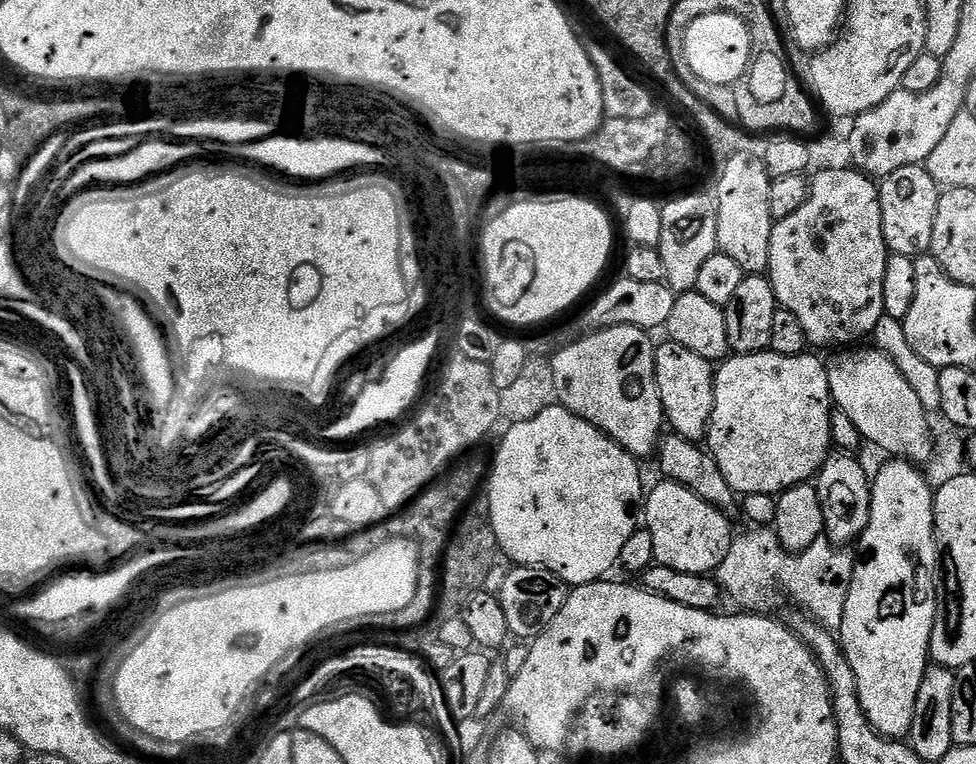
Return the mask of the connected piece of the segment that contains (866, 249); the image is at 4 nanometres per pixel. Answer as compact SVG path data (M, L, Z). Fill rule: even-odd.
M855 167L825 170L811 177L804 204L789 217L773 223L766 275L772 283L777 305L798 318L809 345L817 344L820 348L828 348L831 344L852 346L863 336L871 337L884 317L882 285L889 255L886 238L882 238L882 206L877 181Z

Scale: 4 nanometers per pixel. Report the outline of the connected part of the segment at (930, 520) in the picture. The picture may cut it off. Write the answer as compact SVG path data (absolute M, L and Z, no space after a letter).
M892 458L880 468L880 473L871 477L872 501L870 502L870 522L864 533L860 535L858 547L860 556L855 557L856 565L850 582L850 590L846 594L846 614L842 614L842 626L838 633L840 647L844 649L846 658L850 662L850 670L854 670L854 682L858 682L858 702L862 702L862 710L866 718L872 723L873 728L889 740L899 741L907 737L908 731L912 729L914 722L914 702L918 698L918 686L922 686L922 678L930 667L928 660L928 647L932 644L932 631L936 628L936 548L938 552L938 541L936 539L936 519L934 518L933 485L928 485L926 477L920 473L921 469L913 464L911 460Z

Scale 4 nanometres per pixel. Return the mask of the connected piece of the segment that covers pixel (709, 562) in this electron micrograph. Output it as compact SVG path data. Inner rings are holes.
M667 478L661 479L661 484L651 485L646 499L642 505L642 520L646 523L646 531L650 538L654 538L654 558L661 569L669 568L686 574L707 576L715 573L718 566L722 566L722 558L730 554L730 546L734 539L732 524L729 517L710 502L703 500L694 490L676 484Z

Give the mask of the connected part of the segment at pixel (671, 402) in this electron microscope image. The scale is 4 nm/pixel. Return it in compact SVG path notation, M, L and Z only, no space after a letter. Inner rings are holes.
M661 343L656 350L656 381L667 427L675 435L687 440L703 441L707 437L708 424L712 421L714 410L716 374L713 361L694 354L694 350L686 350L686 346Z

